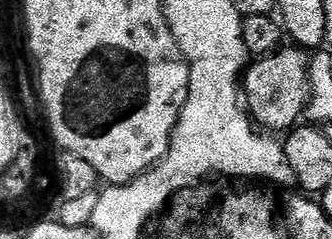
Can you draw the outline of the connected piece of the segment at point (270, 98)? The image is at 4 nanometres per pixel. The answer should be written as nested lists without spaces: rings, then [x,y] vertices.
[[[286,45],[274,52],[255,58],[240,79],[244,106],[259,128],[270,133],[286,133],[303,118],[310,101],[310,60],[305,50]]]

